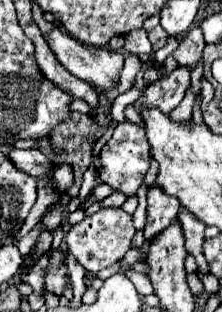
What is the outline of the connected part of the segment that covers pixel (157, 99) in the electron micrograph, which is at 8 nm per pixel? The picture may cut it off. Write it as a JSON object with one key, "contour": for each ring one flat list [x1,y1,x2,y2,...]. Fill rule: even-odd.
{"contour":[[178,65,170,75,160,77,150,87,146,87,144,95,134,103,134,107,136,109,156,107,160,111,170,113,180,105,188,85,190,85,190,69]]}

